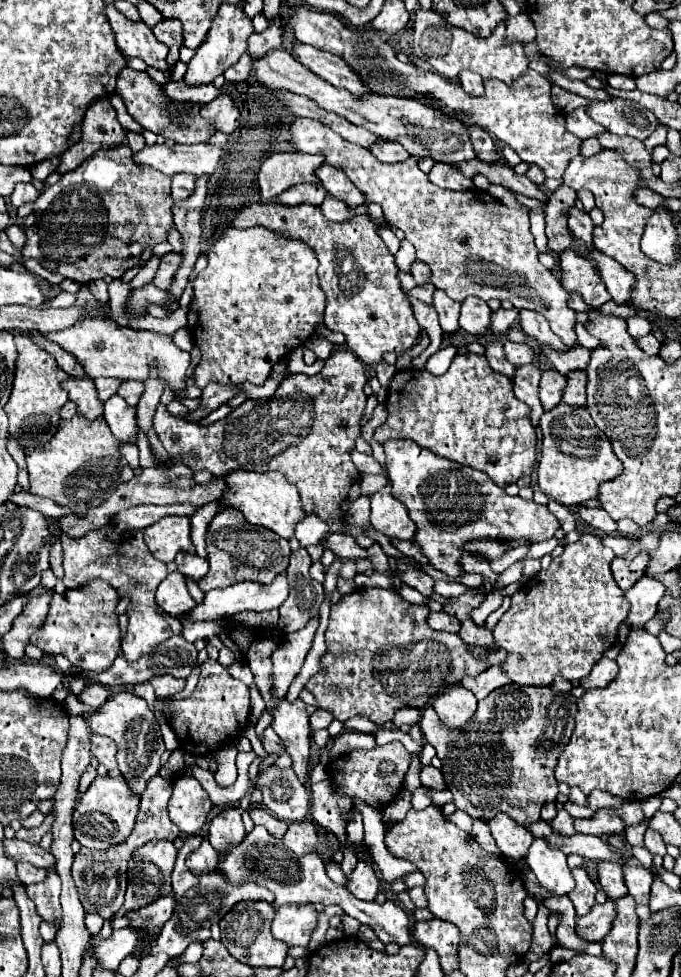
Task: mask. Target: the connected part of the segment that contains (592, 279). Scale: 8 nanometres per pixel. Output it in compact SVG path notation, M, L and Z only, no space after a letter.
M572 249L562 251L558 259L566 291L578 293L584 299L584 303L590 307L600 307L602 303L612 299L604 289L604 283L600 281L600 275L596 273L594 263L590 259L578 255Z

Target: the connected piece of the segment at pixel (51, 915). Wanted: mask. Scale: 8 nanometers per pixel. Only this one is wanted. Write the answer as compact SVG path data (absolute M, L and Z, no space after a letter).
M50 871L46 881L26 887L28 897L36 903L38 915L44 921L60 921L60 877Z

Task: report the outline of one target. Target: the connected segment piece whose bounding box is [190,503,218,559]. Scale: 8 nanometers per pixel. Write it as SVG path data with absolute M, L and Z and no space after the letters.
M208 503L204 507L198 507L196 515L190 517L190 523L192 523L192 543L196 547L196 553L206 559L208 553L206 553L206 531L208 531L208 525L212 521L212 517L216 515L216 509L218 503Z

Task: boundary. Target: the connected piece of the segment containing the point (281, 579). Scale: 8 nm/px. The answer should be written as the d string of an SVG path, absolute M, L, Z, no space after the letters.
M280 573L270 585L244 581L244 583L224 587L224 589L208 591L206 597L204 597L204 603L198 603L184 619L186 621L216 621L216 619L232 617L232 615L236 615L240 611L258 611L258 613L262 613L262 611L278 609L286 601L288 593L290 593L290 585L288 585L288 579L286 579L286 573Z

